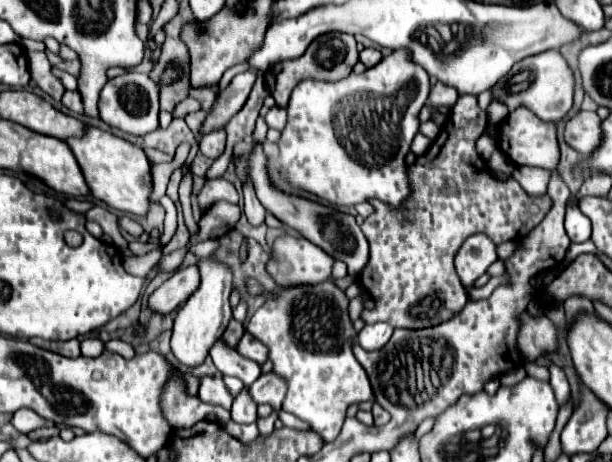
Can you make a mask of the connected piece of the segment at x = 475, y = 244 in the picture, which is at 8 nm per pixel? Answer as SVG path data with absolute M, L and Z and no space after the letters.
M474 234L464 244L454 256L454 268L458 272L460 282L468 288L474 284L476 278L480 278L492 262L496 262L496 246L486 234Z

